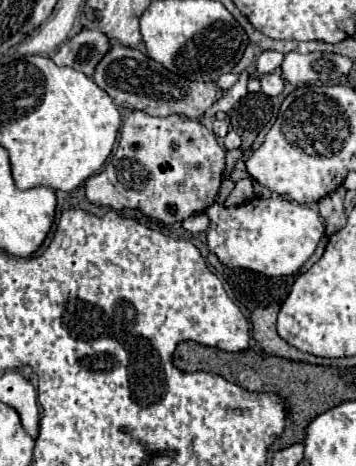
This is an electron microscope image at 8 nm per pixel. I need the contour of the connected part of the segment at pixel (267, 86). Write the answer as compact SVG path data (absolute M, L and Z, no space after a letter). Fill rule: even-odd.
M268 73L260 77L260 85L262 85L262 93L266 93L268 97L276 97L282 93L284 89L284 81L280 77L280 73Z

